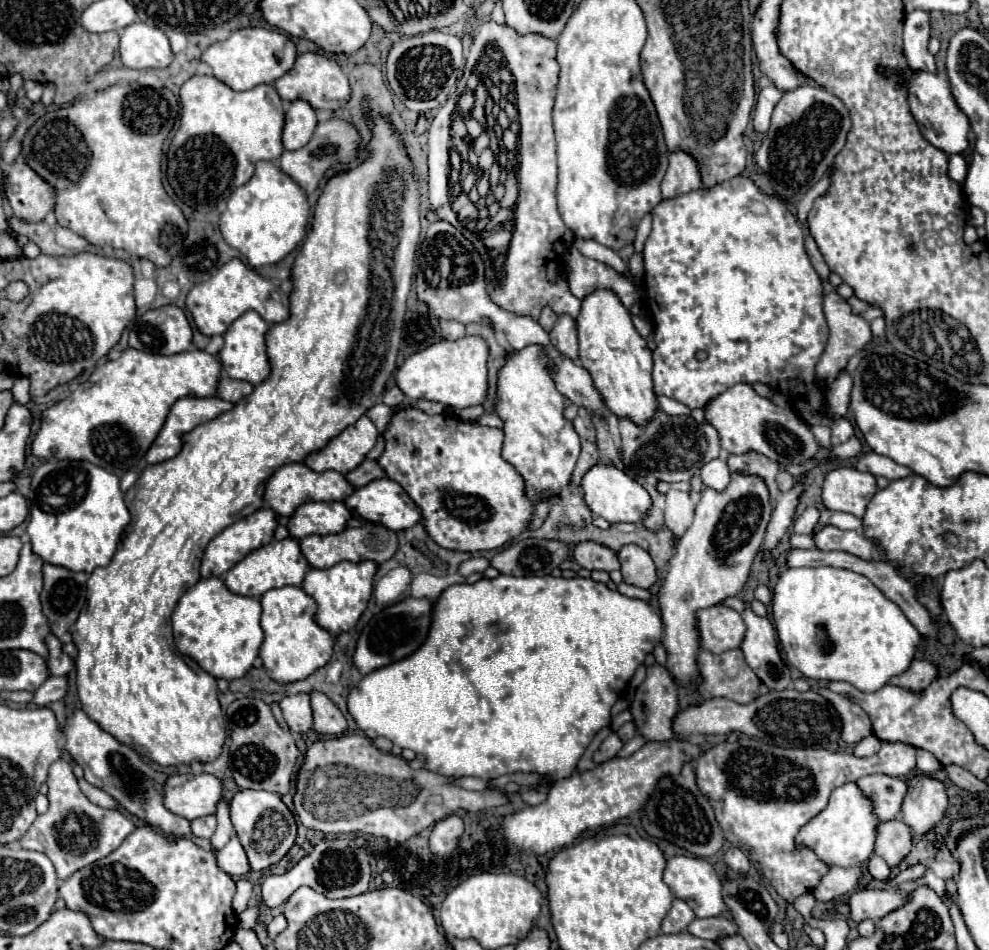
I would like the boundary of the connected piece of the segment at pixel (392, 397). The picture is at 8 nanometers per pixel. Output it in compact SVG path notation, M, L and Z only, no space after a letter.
M393 387L393 389L385 391L385 395L383 395L383 403L385 405L391 405L391 407L401 405L403 401L405 401L405 395L403 395L403 391L399 387Z

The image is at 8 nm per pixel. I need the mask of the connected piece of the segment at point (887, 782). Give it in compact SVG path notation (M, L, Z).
M867 775L857 785L875 801L875 813L881 821L891 821L901 811L903 797L907 793L907 781L889 775Z

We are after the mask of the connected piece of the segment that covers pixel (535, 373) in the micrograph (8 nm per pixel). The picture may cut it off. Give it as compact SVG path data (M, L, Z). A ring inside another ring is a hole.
M523 349L523 353L507 357L505 367L499 371L497 397L497 415L505 423L503 459L515 465L523 475L529 497L547 499L557 495L569 483L575 469L579 457L579 435L563 417L563 395L555 385L551 385L539 349Z

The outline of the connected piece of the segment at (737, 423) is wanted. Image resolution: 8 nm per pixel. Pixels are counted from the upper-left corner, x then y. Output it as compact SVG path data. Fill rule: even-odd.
M747 383L733 385L717 399L713 399L705 407L705 415L707 421L717 429L721 447L731 455L755 451L771 461L777 461L779 465L791 465L813 459L819 449L819 443L815 441L809 427L793 411L783 411L769 399L759 397Z

